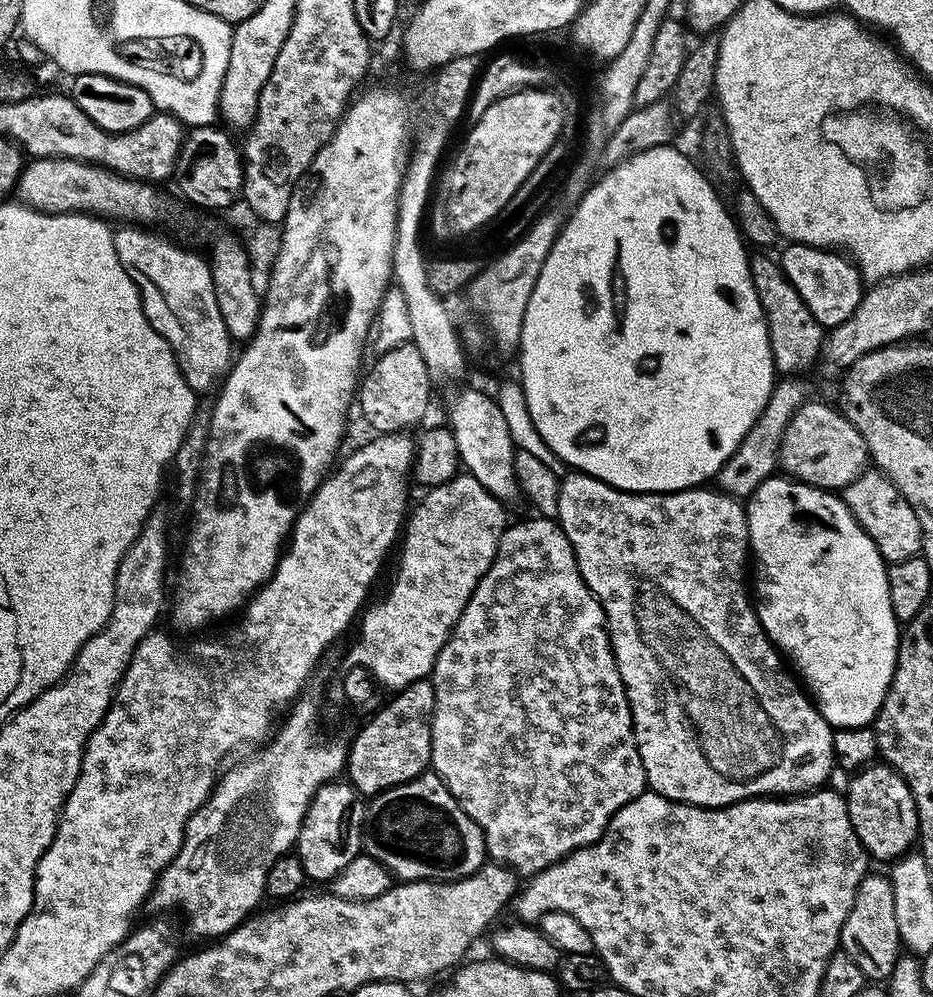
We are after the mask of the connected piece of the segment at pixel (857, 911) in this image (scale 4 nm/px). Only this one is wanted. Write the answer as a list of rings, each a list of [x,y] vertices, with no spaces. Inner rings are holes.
[[[869,874],[858,886],[854,894],[854,906],[850,906],[850,914],[840,931],[839,947],[846,954],[850,954],[850,958],[854,958],[865,981],[887,981],[902,954],[898,918],[894,918],[894,890],[887,875]]]

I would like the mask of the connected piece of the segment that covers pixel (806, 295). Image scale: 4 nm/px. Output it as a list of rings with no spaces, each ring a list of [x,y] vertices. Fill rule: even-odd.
[[[795,242],[789,243],[787,247],[784,253],[779,253],[780,268],[786,274],[786,278],[790,278],[790,286],[798,290],[798,298],[806,302],[806,310],[814,314],[820,327],[825,330],[831,330],[846,322],[858,308],[866,291],[859,268],[847,255],[836,250],[815,248],[809,244]]]

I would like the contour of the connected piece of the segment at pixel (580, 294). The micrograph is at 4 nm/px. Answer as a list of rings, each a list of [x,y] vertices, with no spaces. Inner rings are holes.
[[[663,144],[662,146],[654,146],[654,150],[642,150],[642,154],[634,154],[628,160],[623,160],[622,163],[609,167],[607,171],[608,173],[593,188],[591,185],[580,197],[578,203],[573,207],[577,208],[573,210],[572,217],[569,220],[567,217],[563,221],[560,233],[556,235],[554,246],[542,266],[542,274],[538,274],[538,282],[534,282],[534,294],[530,294],[530,303],[526,305],[526,318],[522,318],[522,334],[520,335],[520,347],[518,349],[518,357],[520,356],[518,380],[523,385],[530,418],[533,419],[538,434],[542,436],[542,441],[569,469],[585,472],[587,476],[598,478],[610,486],[621,488],[624,492],[680,492],[683,488],[695,488],[711,481],[720,471],[722,465],[734,454],[734,450],[738,450],[742,438],[746,438],[746,434],[750,430],[750,426],[754,426],[758,414],[762,414],[762,410],[772,393],[772,385],[778,379],[776,364],[772,360],[772,351],[768,341],[768,323],[764,321],[764,311],[758,302],[758,294],[754,294],[754,282],[750,278],[750,266],[748,265],[750,252],[746,247],[746,241],[740,234],[729,205],[727,208],[720,201],[715,186],[707,180],[709,177],[705,175],[702,168],[702,173],[700,173],[699,166],[686,153],[679,152],[676,146],[672,144]]]

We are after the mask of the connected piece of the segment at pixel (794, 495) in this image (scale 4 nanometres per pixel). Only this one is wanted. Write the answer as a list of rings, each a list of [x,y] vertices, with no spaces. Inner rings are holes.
[[[773,475],[771,480],[762,482],[758,490],[747,501],[748,542],[751,555],[756,560],[756,588],[754,584],[754,607],[756,617],[764,632],[772,643],[790,661],[791,667],[802,677],[807,691],[817,708],[820,709],[826,723],[838,728],[862,728],[871,725],[876,719],[878,710],[886,698],[886,690],[892,681],[896,665],[896,648],[900,645],[901,625],[898,623],[894,610],[890,606],[890,590],[888,589],[888,570],[886,562],[880,557],[876,543],[858,526],[856,519],[850,514],[843,499],[835,491],[815,488],[809,484],[801,484],[799,480]]]

